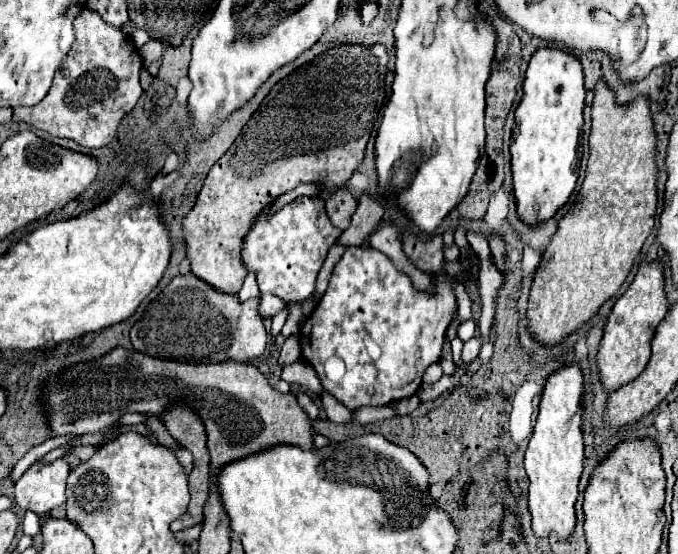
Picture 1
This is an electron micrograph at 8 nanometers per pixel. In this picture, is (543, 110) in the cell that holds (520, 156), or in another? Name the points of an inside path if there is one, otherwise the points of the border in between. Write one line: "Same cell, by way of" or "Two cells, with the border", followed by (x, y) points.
Same cell, by way of (526, 137)

